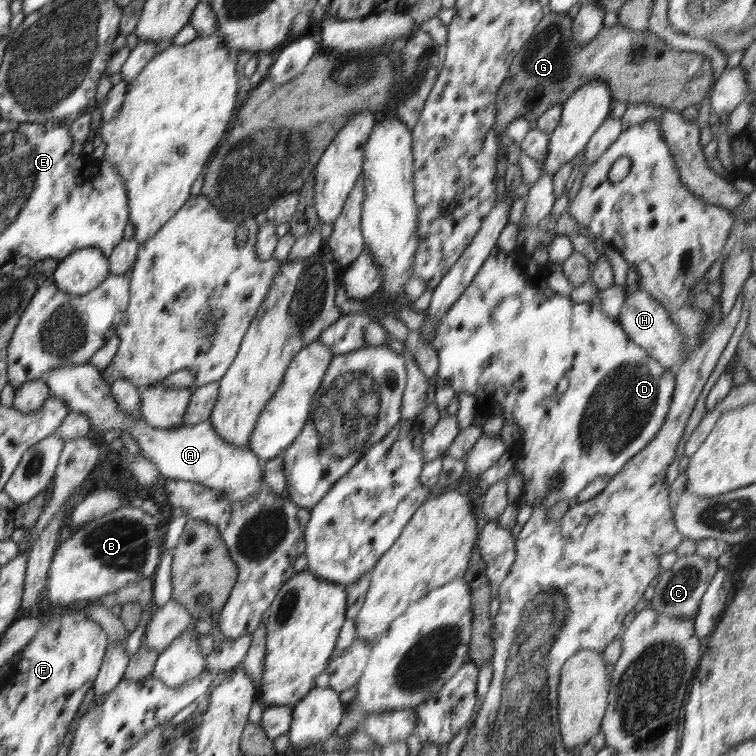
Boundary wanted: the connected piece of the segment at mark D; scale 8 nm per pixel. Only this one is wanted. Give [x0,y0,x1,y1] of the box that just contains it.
[432,246,675,511]

